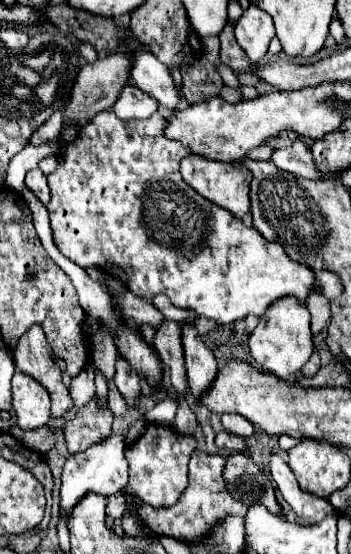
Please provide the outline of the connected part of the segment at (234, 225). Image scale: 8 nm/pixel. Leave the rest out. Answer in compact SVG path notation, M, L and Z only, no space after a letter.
M103 111L91 123L87 123L81 129L81 133L77 135L77 139L71 145L67 145L57 155L57 169L51 175L47 175L49 189L51 189L51 201L47 205L47 211L49 211L49 219L51 219L51 227L53 227L53 237L55 237L57 247L61 249L61 253L65 253L69 259L73 259L83 269L89 267L89 265L97 265L99 269L105 269L111 277L115 277L125 287L129 287L137 297L151 299L157 293L165 293L175 307L191 307L199 317L213 319L219 325L233 323L237 319L247 317L249 313L261 317L267 311L267 307L271 303L275 303L277 299L281 299L281 297L289 297L291 295L291 297L299 299L301 303L305 303L307 297L313 291L317 293L319 291L317 279L315 279L315 273L313 273L313 269L309 265L301 265L299 261L293 261L285 253L285 249L281 245L261 237L261 233L257 233L257 229L245 227L243 221L237 219L233 213L229 213L227 209L207 201L205 197L201 197L197 191L193 191L193 187L189 187L183 181L183 177L181 177L179 169L177 169L177 159L183 159L187 155L187 149L179 141L171 141L171 139L167 139L163 135L165 125L167 125L167 119L161 113L155 113L153 117L143 119L143 121L137 121L137 119L123 121L113 111Z

